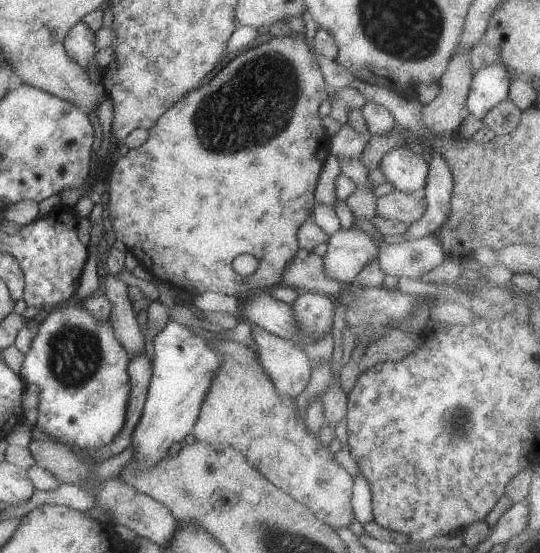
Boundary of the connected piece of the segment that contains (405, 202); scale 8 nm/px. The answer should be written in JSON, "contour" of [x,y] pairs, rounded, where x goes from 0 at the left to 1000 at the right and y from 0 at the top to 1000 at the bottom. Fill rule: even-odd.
{"contour":[[[737,344],[702,356],[694,363],[694,389],[707,396],[724,396],[728,401],[743,400],[748,407],[763,407],[785,382],[781,358],[767,358]]]}

